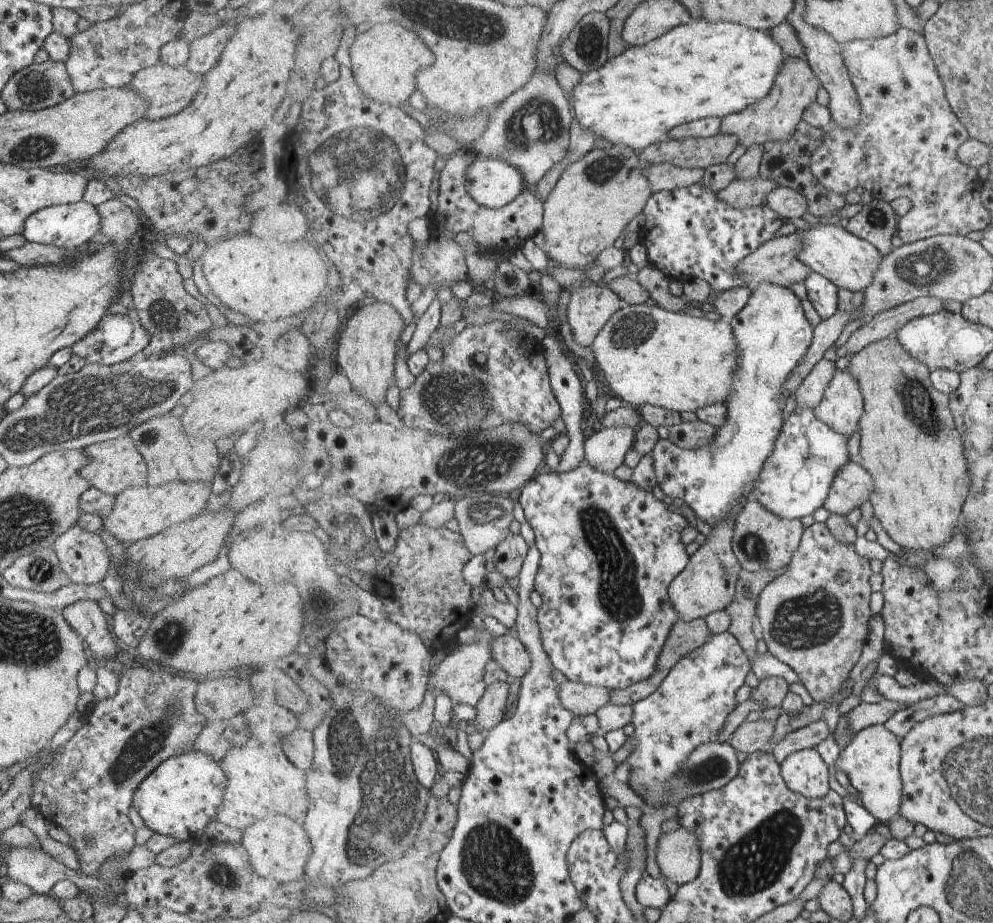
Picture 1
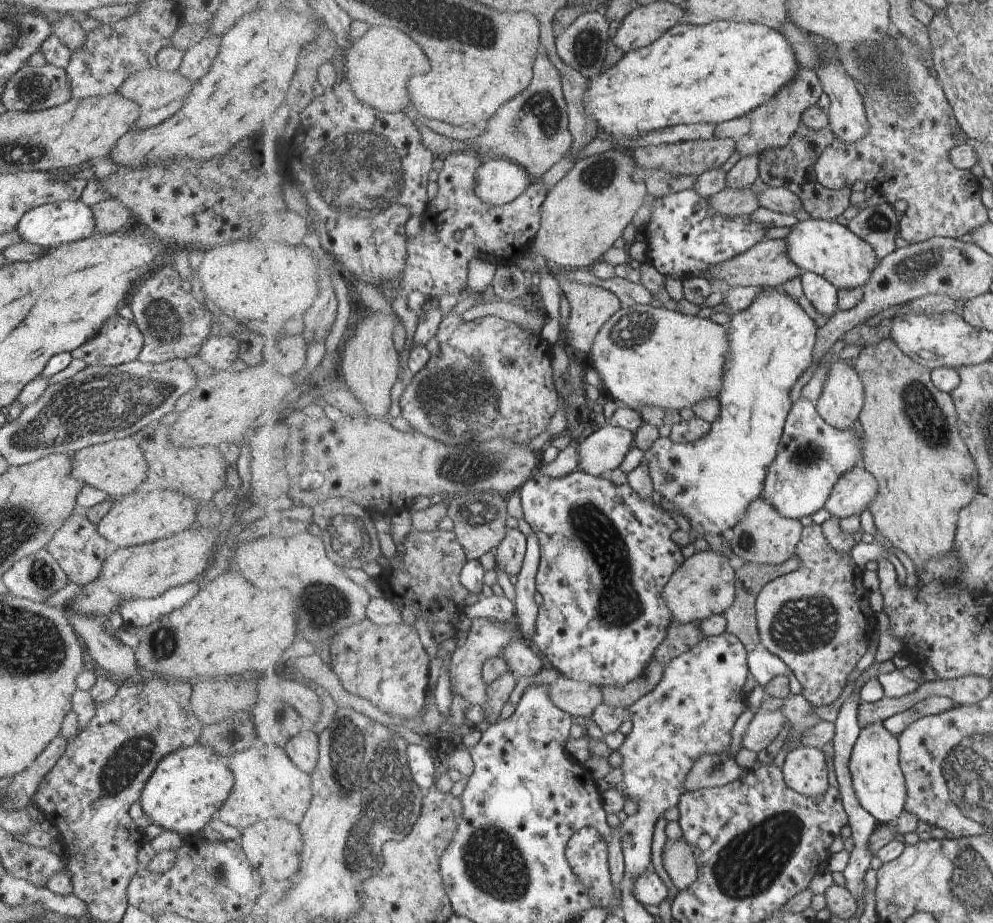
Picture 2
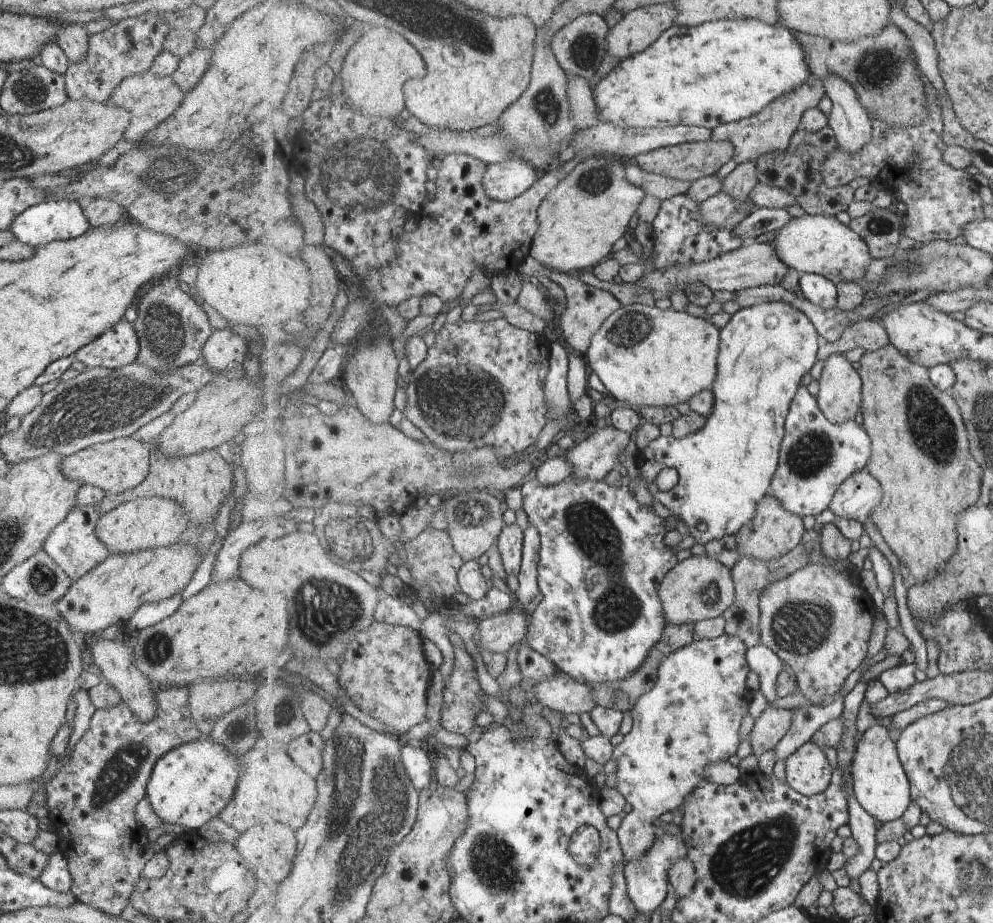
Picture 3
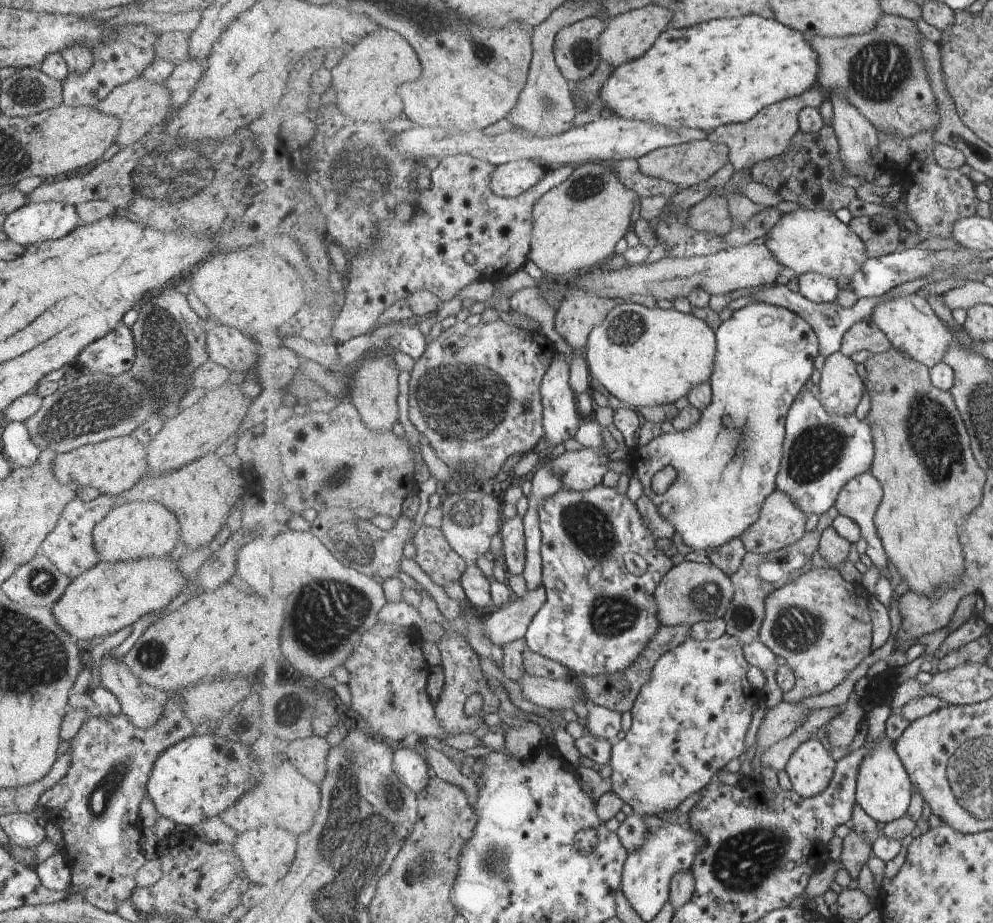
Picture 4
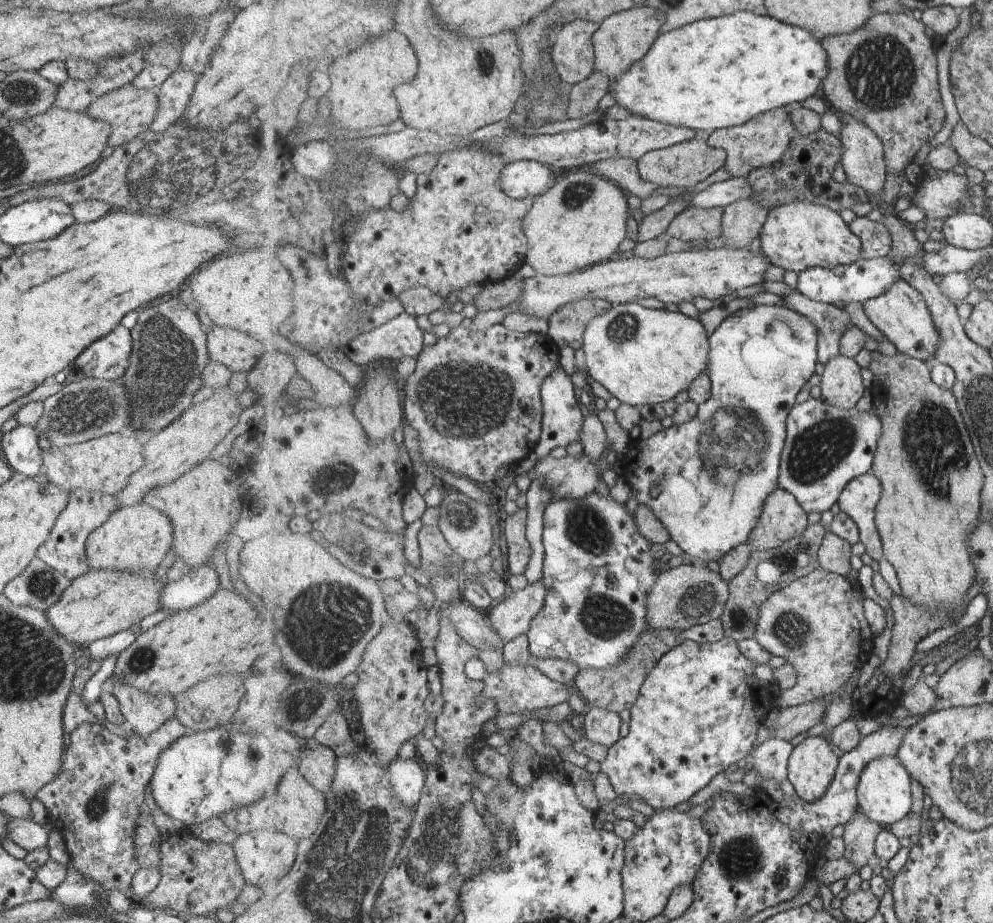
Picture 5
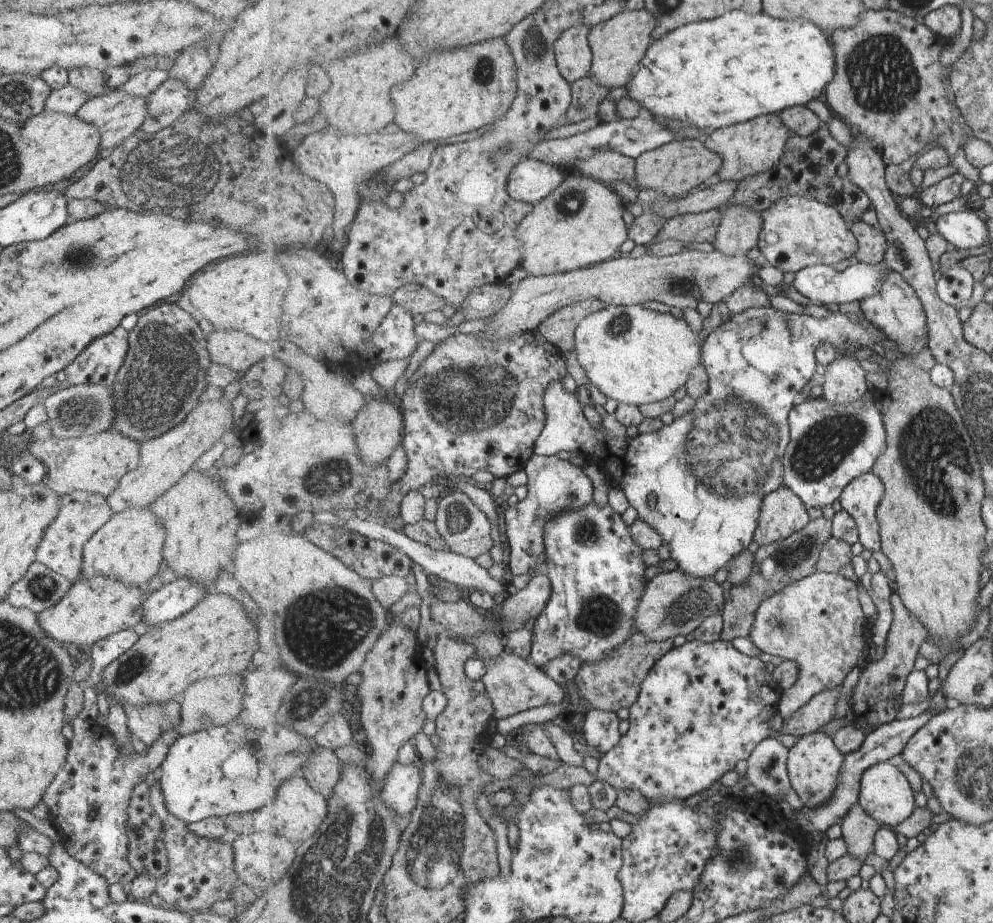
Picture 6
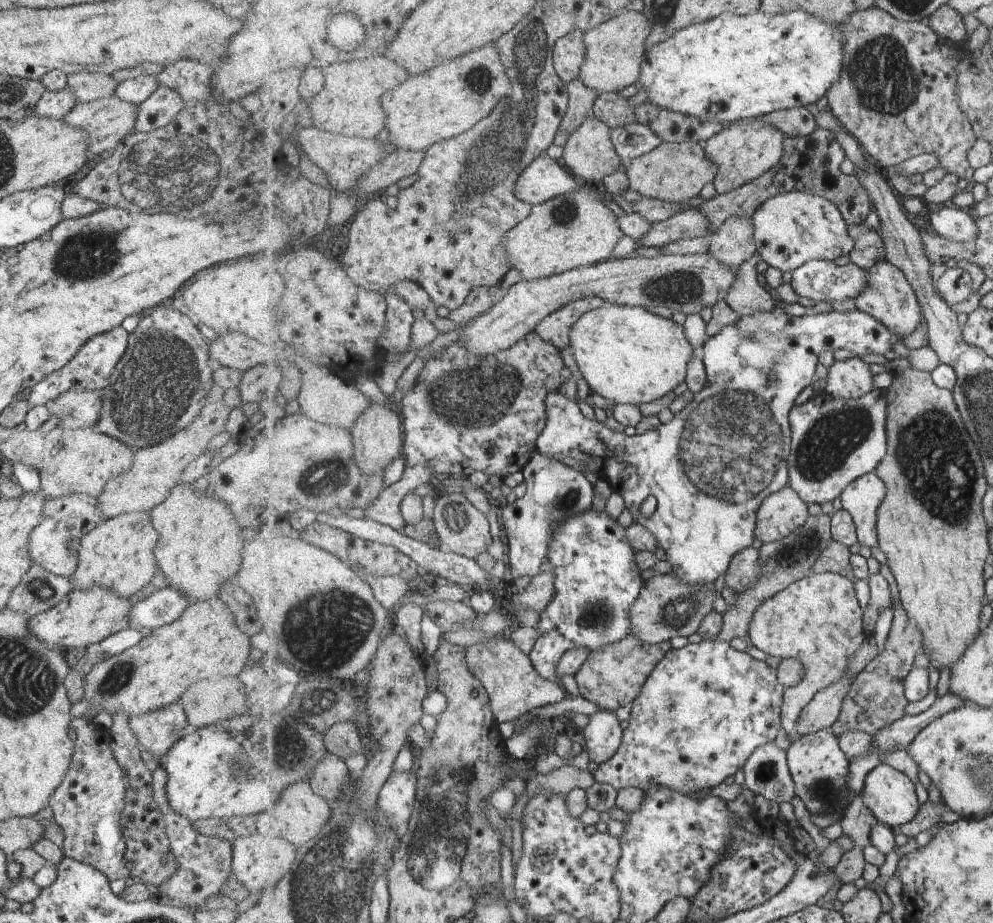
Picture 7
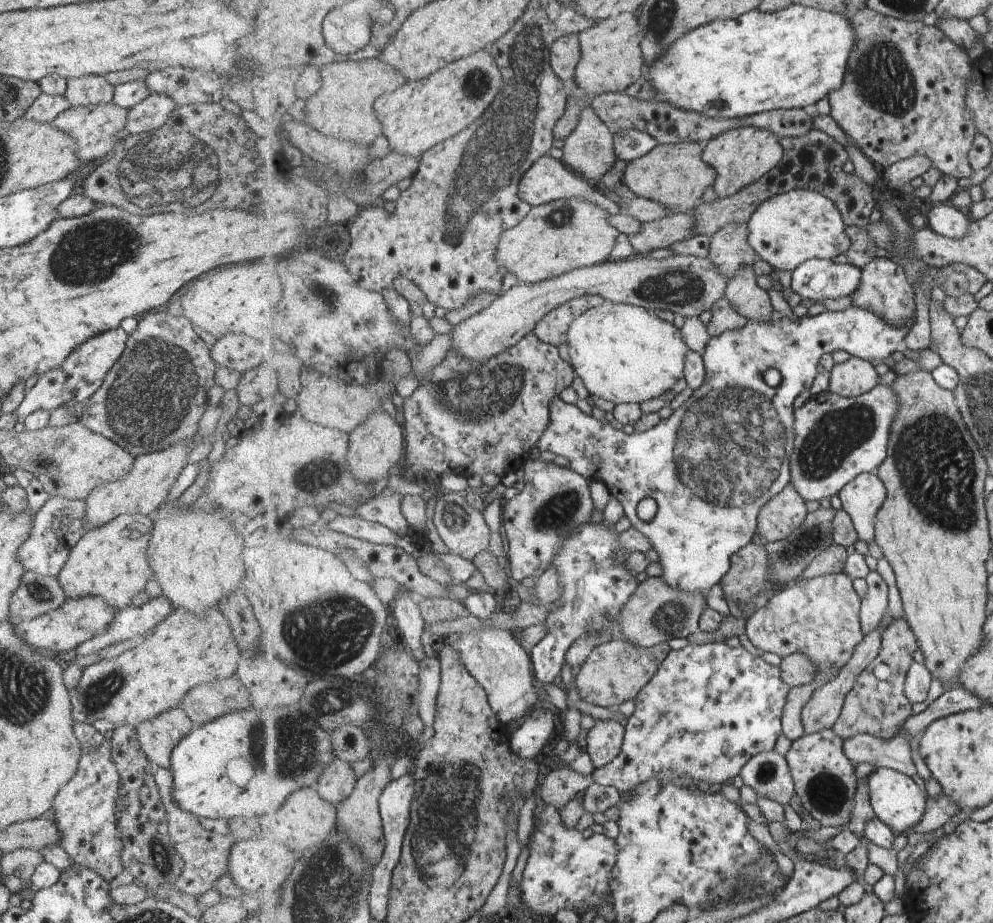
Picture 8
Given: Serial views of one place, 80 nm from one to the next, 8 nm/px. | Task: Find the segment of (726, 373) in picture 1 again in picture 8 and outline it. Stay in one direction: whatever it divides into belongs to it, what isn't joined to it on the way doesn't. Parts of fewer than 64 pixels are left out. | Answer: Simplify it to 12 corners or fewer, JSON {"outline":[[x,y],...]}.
{"outline":[[606,302],[568,330],[589,392],[641,404],[685,376],[682,329]]}

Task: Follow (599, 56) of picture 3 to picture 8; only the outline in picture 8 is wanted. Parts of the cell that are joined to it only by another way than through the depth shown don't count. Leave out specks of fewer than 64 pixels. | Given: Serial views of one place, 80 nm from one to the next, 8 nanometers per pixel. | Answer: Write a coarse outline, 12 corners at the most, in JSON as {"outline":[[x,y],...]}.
{"outline":[[580,33],[552,44],[551,65],[574,78],[581,57]]}

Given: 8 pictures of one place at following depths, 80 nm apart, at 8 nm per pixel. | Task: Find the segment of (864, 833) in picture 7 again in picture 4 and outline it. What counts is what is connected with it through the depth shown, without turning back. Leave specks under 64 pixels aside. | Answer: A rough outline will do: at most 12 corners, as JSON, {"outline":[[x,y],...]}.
{"outline":[[850,827],[840,861],[851,878],[873,856],[873,843]]}

